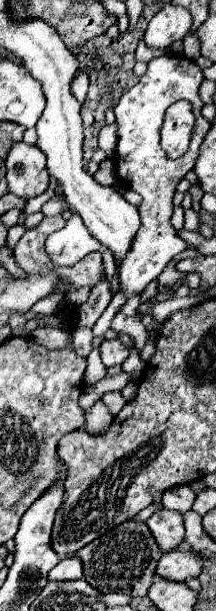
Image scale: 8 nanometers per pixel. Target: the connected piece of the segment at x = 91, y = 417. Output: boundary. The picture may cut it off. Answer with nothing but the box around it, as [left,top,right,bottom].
[84,400,112,436]

